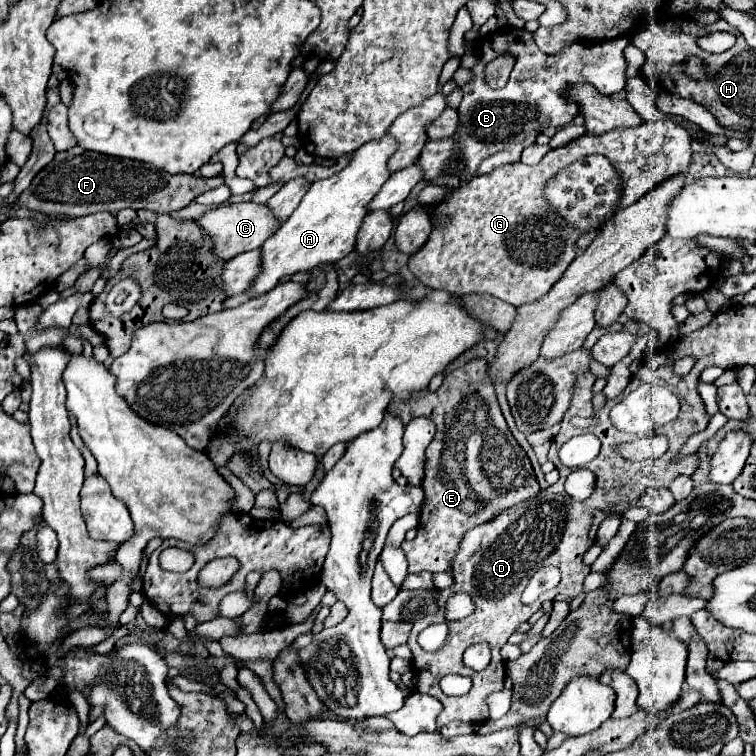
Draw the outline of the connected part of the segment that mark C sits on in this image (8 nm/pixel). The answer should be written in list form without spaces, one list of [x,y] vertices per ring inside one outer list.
[[[235,203],[235,205],[217,207],[209,213],[205,213],[199,219],[199,225],[213,237],[215,253],[221,259],[231,259],[239,253],[261,247],[281,227],[281,221],[271,213],[271,209],[267,209],[267,205],[261,205],[261,203]]]

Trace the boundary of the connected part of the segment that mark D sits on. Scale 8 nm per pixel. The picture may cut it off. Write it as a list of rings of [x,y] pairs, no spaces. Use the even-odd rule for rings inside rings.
[[[585,373],[585,375],[579,377],[573,401],[571,401],[571,405],[569,405],[569,409],[567,409],[567,413],[565,413],[565,417],[561,421],[561,431],[551,443],[549,461],[555,463],[555,467],[561,473],[561,479],[555,485],[539,491],[535,497],[529,497],[527,501],[523,501],[519,505],[513,505],[511,509],[499,513],[499,517],[495,517],[495,519],[491,519],[491,521],[487,521],[487,523],[483,523],[483,525],[479,525],[475,529],[469,529],[463,535],[463,541],[459,543],[459,549],[455,551],[455,557],[451,561],[453,585],[439,591],[439,601],[447,601],[447,597],[451,593],[465,591],[465,593],[469,593],[473,597],[473,601],[477,605],[475,613],[461,619],[461,621],[447,623],[445,615],[443,615],[443,609],[439,607],[439,613],[433,613],[431,617],[419,619],[411,629],[407,645],[413,651],[415,673],[427,675],[427,677],[419,677],[419,689],[417,691],[433,695],[443,703],[443,711],[437,717],[439,727],[443,727],[443,725],[447,725],[447,723],[451,723],[455,719],[467,721],[467,723],[471,723],[471,721],[485,723],[489,719],[487,697],[491,693],[497,693],[497,691],[504,688],[505,663],[503,663],[503,659],[499,655],[499,649],[507,643],[509,635],[517,629],[519,623],[529,621],[529,617],[539,611],[543,601],[551,601],[555,595],[565,595],[569,599],[575,599],[577,595],[583,593],[583,579],[587,577],[587,565],[583,565],[581,557],[591,545],[595,545],[593,539],[597,535],[597,529],[599,529],[601,521],[607,519],[611,515],[611,511],[617,511],[617,507],[619,507],[619,513],[625,513],[625,507],[633,507],[635,501],[639,499],[639,495],[643,495],[649,489],[651,475],[647,477],[645,465],[643,465],[643,473],[641,473],[641,463],[631,463],[631,461],[623,459],[619,455],[619,451],[617,451],[617,447],[621,443],[629,443],[629,435],[617,431],[611,425],[609,411],[611,411],[611,407],[615,403],[619,403],[625,397],[623,393],[605,403],[605,407],[599,411],[599,423],[595,427],[577,429],[577,427],[571,425],[571,417],[575,417],[575,415],[579,415],[579,417],[591,417],[593,415],[593,405],[591,405],[591,397],[593,397],[591,395],[591,385],[593,383],[595,383],[595,375],[591,375],[591,373]],[[591,431],[593,431],[593,435],[597,435],[601,439],[599,455],[587,465],[597,475],[597,487],[595,487],[595,491],[593,491],[593,495],[589,499],[575,501],[575,499],[571,499],[567,495],[567,491],[563,491],[565,477],[569,475],[571,469],[561,465],[561,461],[557,457],[557,451],[571,437],[591,433]],[[547,565],[555,565],[561,571],[561,583],[555,589],[543,593],[535,603],[525,605],[521,601],[521,595],[523,595],[529,579],[533,577],[535,569],[541,569],[541,567],[547,567]],[[431,623],[447,623],[449,629],[451,629],[445,647],[441,651],[437,651],[437,653],[423,651],[417,645],[417,635]],[[479,641],[489,643],[493,657],[491,657],[491,663],[489,663],[489,667],[485,671],[471,671],[471,669],[467,669],[463,665],[461,655],[469,645],[479,643]],[[447,673],[459,673],[459,675],[471,677],[473,679],[473,689],[463,697],[445,695],[441,691],[441,687],[439,687],[439,679],[445,677]]]

